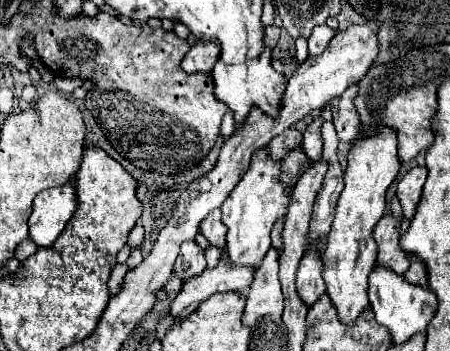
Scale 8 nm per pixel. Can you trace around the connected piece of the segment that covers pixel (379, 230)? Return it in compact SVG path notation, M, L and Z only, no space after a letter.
M384 215L374 227L374 239L378 243L378 265L386 265L398 275L404 275L410 265L410 259L400 249L398 225L400 221L394 215Z

